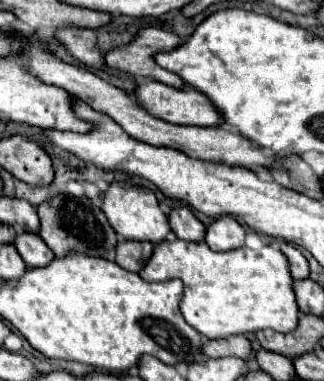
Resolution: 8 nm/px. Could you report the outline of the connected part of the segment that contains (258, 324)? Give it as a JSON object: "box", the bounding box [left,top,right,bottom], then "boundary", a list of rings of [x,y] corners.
{"box":[139,237,301,339],"boundary":[[[173,237],[155,245],[147,267],[143,267],[139,275],[149,283],[181,279],[185,283],[181,313],[185,321],[207,339],[245,335],[261,329],[291,333],[295,325],[299,325],[301,311],[295,299],[289,259],[281,249],[271,245],[257,251],[249,247],[211,251],[207,243],[191,243]]]}

